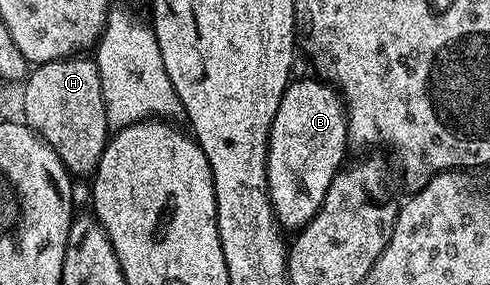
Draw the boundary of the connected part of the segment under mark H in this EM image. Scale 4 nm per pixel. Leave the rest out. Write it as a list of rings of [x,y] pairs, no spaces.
[[[72,56],[56,62],[36,65],[28,73],[21,89],[23,89],[22,121],[49,143],[53,152],[57,152],[57,156],[65,164],[68,172],[75,176],[78,174],[94,175],[95,166],[99,163],[101,152],[105,152],[109,137],[105,105],[101,96],[101,79],[98,76],[98,66],[94,57]]]

